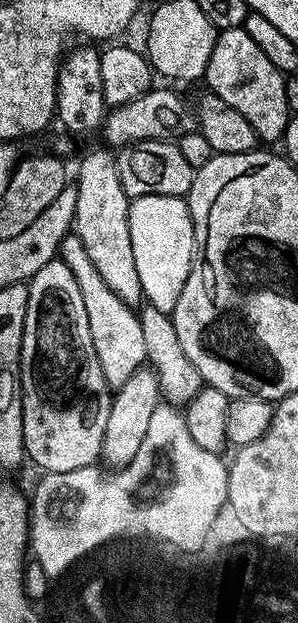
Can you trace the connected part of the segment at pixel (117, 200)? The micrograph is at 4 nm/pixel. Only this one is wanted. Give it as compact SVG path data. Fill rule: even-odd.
M109 147L100 148L87 150L77 165L77 198L72 232L83 243L83 251L87 251L87 259L95 263L95 271L99 271L103 283L107 283L107 287L111 287L111 291L115 291L123 303L137 307L143 301L143 287L139 283L135 255L131 252L131 198L123 191L114 150Z

